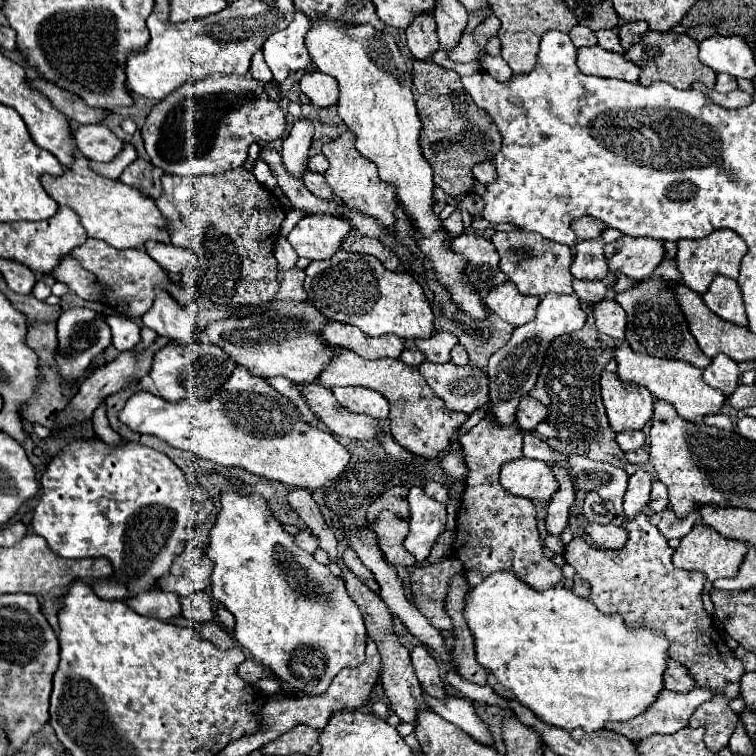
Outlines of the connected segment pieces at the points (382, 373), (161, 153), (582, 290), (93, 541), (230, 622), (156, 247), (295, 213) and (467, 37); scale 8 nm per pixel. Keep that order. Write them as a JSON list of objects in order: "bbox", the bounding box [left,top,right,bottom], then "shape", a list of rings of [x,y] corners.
[{"bbox":[320,348,468,460],"shape":[[[336,348],[336,360],[322,372],[320,380],[322,386],[368,386],[370,390],[380,392],[390,402],[390,416],[388,426],[392,438],[412,452],[414,456],[422,456],[426,460],[436,458],[450,446],[452,434],[468,420],[464,412],[452,412],[444,406],[444,402],[430,390],[426,380],[420,376],[416,366],[408,366],[396,358],[382,358],[382,360],[366,360],[352,350]]]},{"bbox":[142,74,286,176],"shape":[[[208,74],[196,84],[182,84],[160,100],[142,128],[150,162],[166,174],[200,176],[222,174],[242,166],[252,142],[278,140],[286,130],[286,114],[272,100],[264,84],[250,74]]]},{"bbox":[572,280,608,304],"shape":[[[574,280],[572,286],[574,286],[574,292],[580,296],[580,302],[588,302],[588,304],[598,304],[600,300],[606,298],[606,292],[608,292],[604,282]]]},{"bbox":[32,440,214,622],"shape":[[[76,440],[76,442],[70,442],[70,444],[64,448],[62,454],[58,454],[58,456],[54,456],[54,458],[50,460],[46,472],[44,472],[42,478],[40,478],[40,486],[42,486],[42,494],[40,494],[40,502],[38,502],[36,510],[34,510],[34,516],[32,516],[32,528],[34,528],[36,534],[40,534],[42,538],[46,538],[48,546],[50,546],[56,554],[60,554],[62,558],[100,558],[100,556],[108,558],[108,560],[112,562],[112,566],[114,566],[114,578],[118,578],[120,582],[126,582],[126,584],[128,584],[128,590],[134,594],[134,598],[128,600],[126,604],[128,604],[134,612],[138,612],[140,616],[156,618],[156,620],[162,620],[162,622],[170,622],[172,618],[176,618],[176,616],[182,614],[180,598],[178,598],[176,594],[156,590],[154,584],[156,584],[158,578],[162,578],[164,574],[168,574],[172,562],[184,552],[186,542],[188,542],[188,526],[190,526],[194,520],[204,522],[204,520],[210,516],[214,504],[212,504],[212,500],[210,500],[210,496],[208,496],[208,492],[206,492],[204,488],[200,488],[200,486],[196,486],[196,488],[190,486],[186,474],[184,474],[166,454],[162,454],[162,452],[156,452],[156,450],[152,450],[152,448],[146,448],[146,446],[140,446],[140,444],[132,444],[132,442],[126,442],[126,444],[118,446],[118,448],[112,448],[112,446],[104,444],[102,440],[94,440],[94,442],[92,442],[92,440]]]},{"bbox":[216,606,234,632],"shape":[[[218,606],[216,608],[216,618],[218,618],[218,622],[228,630],[228,632],[232,632],[234,630],[234,616],[228,612],[228,610],[224,610],[224,606]]]},{"bbox":[146,240,196,274],"shape":[[[150,240],[146,242],[146,252],[170,274],[180,274],[184,268],[196,264],[196,254],[182,246],[172,246],[172,244]]]},{"bbox":[280,209,306,237],"shape":[[[300,209],[290,210],[286,213],[285,219],[281,224],[280,235],[287,237],[292,231],[294,226],[299,220],[301,220],[306,215],[306,212]]]},{"bbox":[448,34,480,62],"shape":[[[464,34],[462,40],[460,40],[460,44],[448,56],[454,62],[470,62],[470,60],[476,60],[478,54],[480,54],[480,48],[478,48],[474,36],[472,34]]]}]

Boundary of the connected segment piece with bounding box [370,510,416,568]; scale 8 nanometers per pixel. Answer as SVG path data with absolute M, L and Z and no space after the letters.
M384 510L384 512L380 512L378 520L370 528L378 534L380 550L384 552L384 558L388 560L388 564L392 564L394 568L416 564L414 556L404 548L404 538L410 532L408 520L402 520L398 516L394 516L392 512Z

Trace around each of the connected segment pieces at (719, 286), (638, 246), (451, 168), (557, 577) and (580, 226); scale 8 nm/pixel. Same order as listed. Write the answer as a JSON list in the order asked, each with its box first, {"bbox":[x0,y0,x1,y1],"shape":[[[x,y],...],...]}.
[{"bbox":[702,276,748,326],"shape":[[[716,276],[708,288],[708,292],[702,294],[704,304],[722,320],[734,322],[738,326],[746,326],[748,320],[744,316],[744,304],[738,290],[736,280],[730,280],[726,276]]]},{"bbox":[604,236,664,282],"shape":[[[622,236],[616,242],[604,246],[608,270],[624,274],[636,282],[646,280],[664,256],[664,244],[654,238],[628,238]]]},{"bbox":[412,60,502,196],"shape":[[[416,60],[414,62],[414,86],[412,92],[416,96],[416,106],[418,106],[418,114],[422,118],[422,132],[420,132],[420,146],[422,152],[426,156],[426,160],[430,160],[432,170],[434,170],[434,182],[438,188],[442,188],[448,196],[456,196],[456,194],[466,194],[472,190],[472,166],[476,162],[482,160],[494,160],[496,152],[500,150],[500,142],[502,136],[496,128],[496,124],[488,118],[488,114],[480,108],[476,108],[474,100],[470,98],[468,92],[464,92],[462,84],[460,84],[460,76],[456,72],[448,72],[440,66],[436,66],[432,60]]]},{"bbox":[452,412,562,590],"shape":[[[488,412],[468,434],[460,436],[462,458],[468,474],[464,480],[464,492],[456,518],[456,540],[452,544],[452,556],[464,566],[464,578],[468,590],[484,582],[494,572],[514,572],[518,580],[534,590],[548,590],[560,584],[562,570],[544,556],[544,546],[536,528],[536,510],[528,498],[512,496],[498,482],[502,464],[522,458],[522,432],[516,424],[500,426]]]},{"bbox":[572,216,608,240],"shape":[[[588,216],[578,218],[578,220],[574,220],[574,224],[572,224],[572,230],[576,232],[578,240],[582,240],[582,238],[584,238],[584,240],[588,240],[588,238],[598,238],[606,228],[608,228],[608,226],[606,226],[604,222],[596,220],[596,218],[588,218]]]}]

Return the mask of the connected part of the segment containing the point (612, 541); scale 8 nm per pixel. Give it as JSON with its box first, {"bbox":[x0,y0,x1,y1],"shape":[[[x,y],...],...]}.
{"bbox":[584,524,626,548],"shape":[[[586,524],[584,526],[584,532],[586,536],[590,536],[600,548],[620,548],[626,544],[626,532],[624,528],[616,526],[616,524],[606,524],[606,526],[600,526],[600,524]]]}

